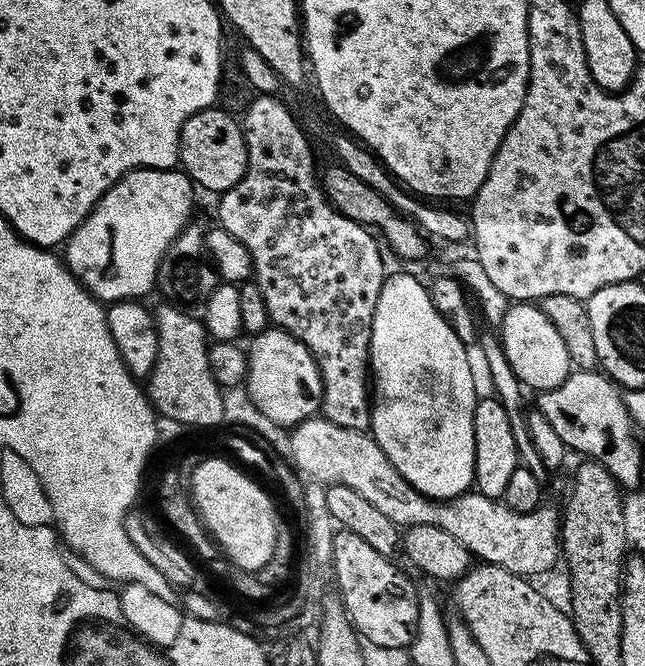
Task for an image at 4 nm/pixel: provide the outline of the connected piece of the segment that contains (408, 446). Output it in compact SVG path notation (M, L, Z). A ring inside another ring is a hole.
M406 272L389 273L383 282L382 290L378 294L378 302L375 303L374 322L372 323L372 351L370 353L370 399L372 402L372 423L370 434L378 442L378 446L390 458L390 462L418 490L423 496L432 500L452 500L456 496L462 496L469 491L474 484L474 410L478 393L476 393L476 380L472 377L472 364L468 361L469 349L454 334L454 330L448 322L437 312L433 304L431 291L426 284L422 284L414 275Z

